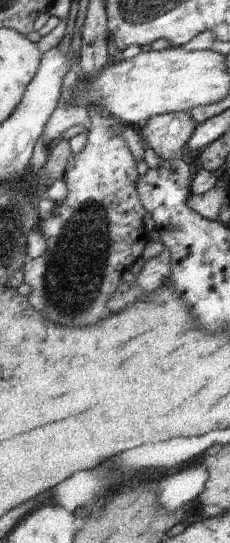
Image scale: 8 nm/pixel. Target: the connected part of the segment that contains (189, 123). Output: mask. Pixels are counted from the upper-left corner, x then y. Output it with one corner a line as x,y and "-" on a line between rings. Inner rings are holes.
186,112
165,113
150,118
139,131
163,163
181,158
183,148
198,129
198,122

